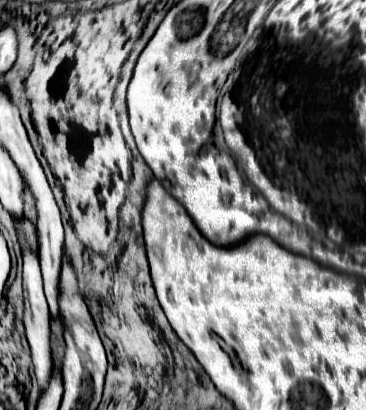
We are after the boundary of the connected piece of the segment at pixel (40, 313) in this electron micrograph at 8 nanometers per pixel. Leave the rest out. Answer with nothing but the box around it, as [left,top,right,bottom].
[24,246,52,394]

